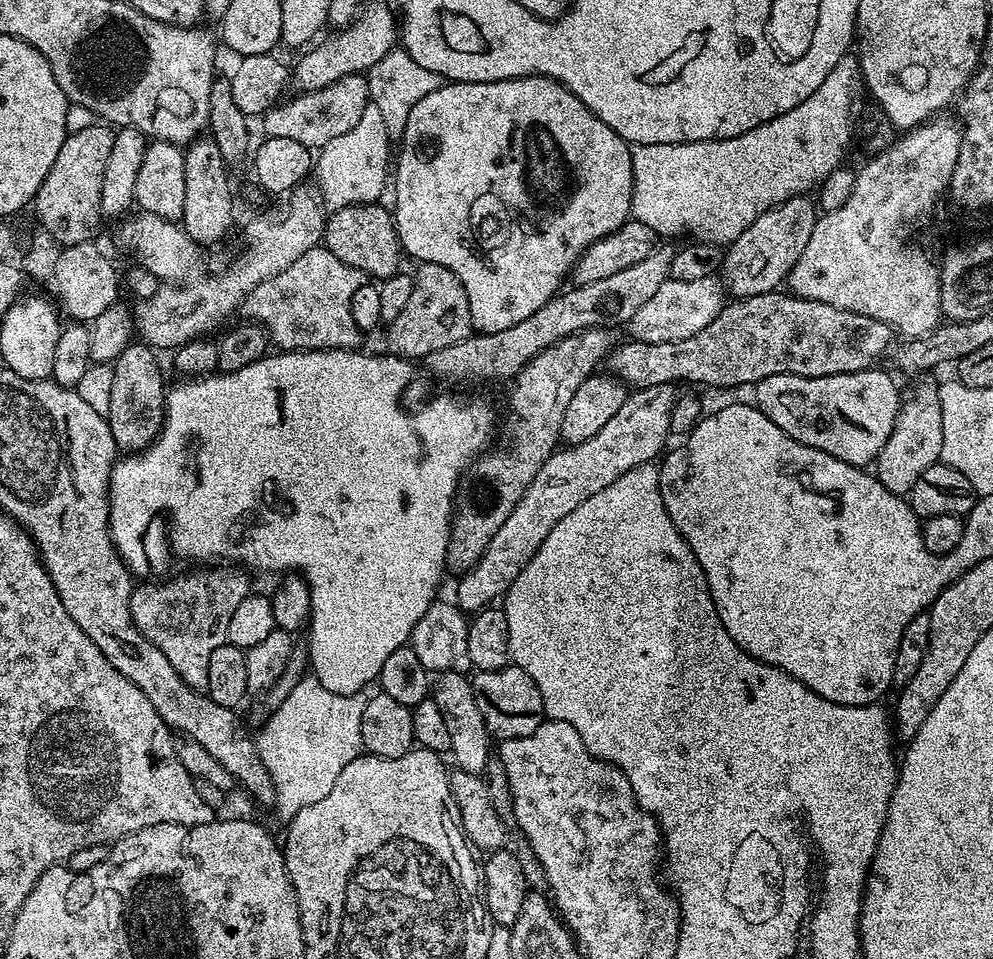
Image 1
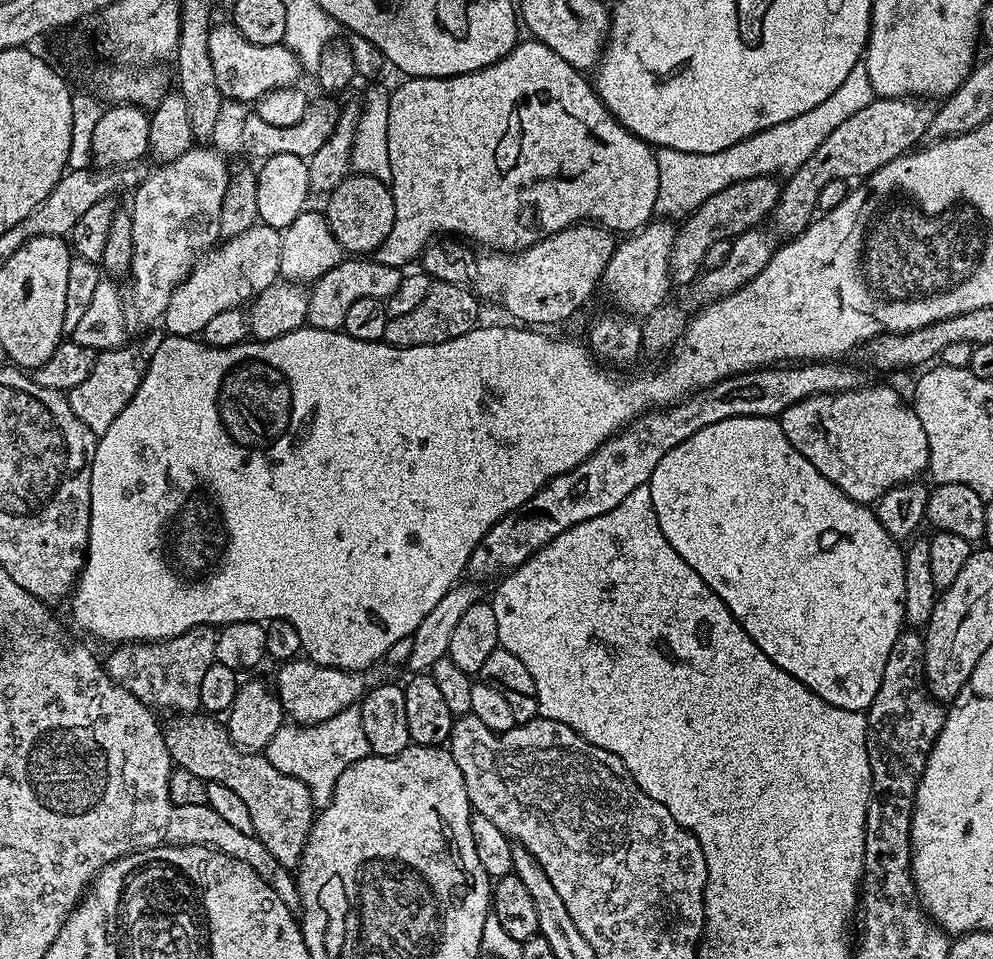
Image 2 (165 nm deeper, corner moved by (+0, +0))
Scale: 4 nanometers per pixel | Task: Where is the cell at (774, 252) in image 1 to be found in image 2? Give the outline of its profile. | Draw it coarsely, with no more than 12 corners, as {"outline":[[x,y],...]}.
{"outline":[[877,98],[783,181],[770,217],[800,236],[831,180],[867,178],[928,136],[924,98]]}

